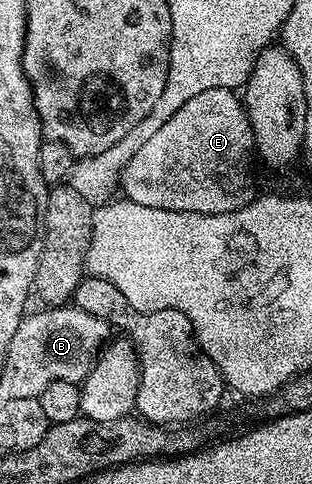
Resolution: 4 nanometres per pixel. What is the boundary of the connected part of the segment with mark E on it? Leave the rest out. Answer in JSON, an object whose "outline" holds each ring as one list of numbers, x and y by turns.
{"outline":[[212,89,203,91,187,99,135,155,131,163,121,172,120,192,143,207,159,207,163,211,191,211,203,215,219,215,227,211,239,211,253,202,253,177,249,174,249,156,255,153,253,132,242,98,231,89]]}

